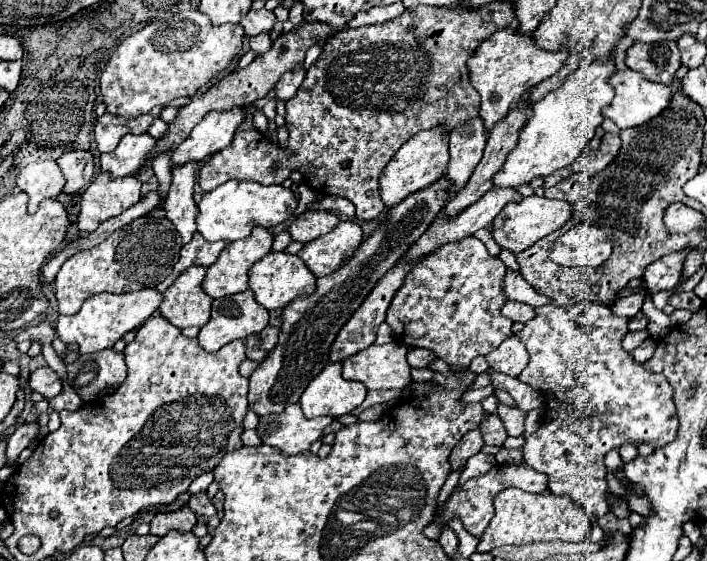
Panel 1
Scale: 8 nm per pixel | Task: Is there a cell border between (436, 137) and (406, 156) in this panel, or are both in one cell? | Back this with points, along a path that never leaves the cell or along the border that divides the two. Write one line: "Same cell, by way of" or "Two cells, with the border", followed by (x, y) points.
Same cell, by way of (423, 149)

